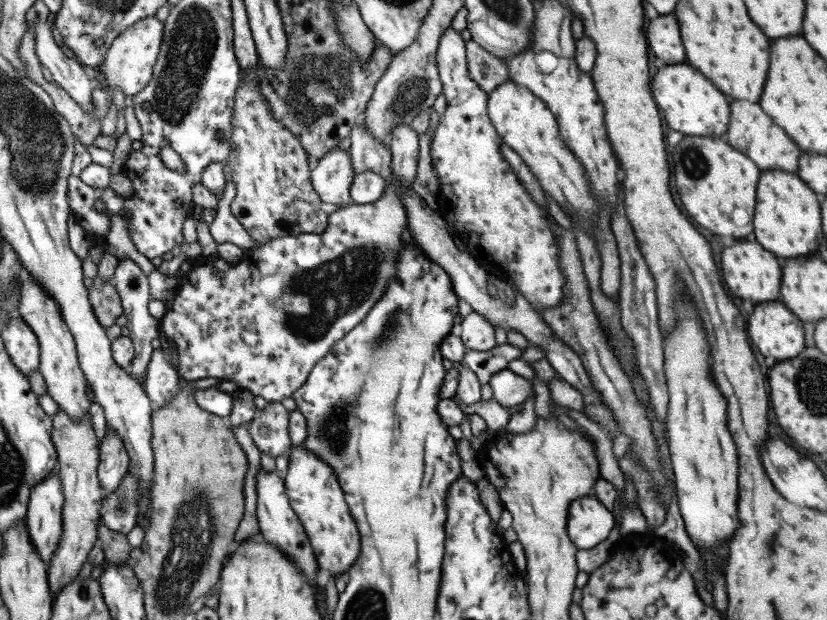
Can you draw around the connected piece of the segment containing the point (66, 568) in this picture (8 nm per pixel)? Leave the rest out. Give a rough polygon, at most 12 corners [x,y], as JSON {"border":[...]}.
{"border":[[91,416],[54,417],[64,531],[50,560],[58,596],[99,540],[105,489]]}

